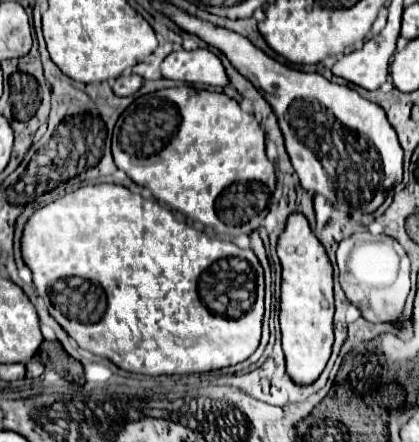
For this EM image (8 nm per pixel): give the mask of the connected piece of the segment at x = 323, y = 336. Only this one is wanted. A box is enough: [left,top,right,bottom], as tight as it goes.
[277,213,333,385]

